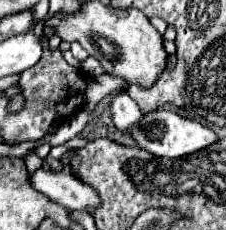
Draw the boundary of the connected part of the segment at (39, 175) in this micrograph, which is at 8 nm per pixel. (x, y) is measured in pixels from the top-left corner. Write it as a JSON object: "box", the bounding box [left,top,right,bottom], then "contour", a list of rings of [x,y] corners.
{"box":[29,169,99,211],"contour":[[[37,169],[35,173],[29,173],[29,183],[33,189],[47,195],[51,201],[67,207],[69,211],[83,211],[87,207],[99,205],[99,195],[95,195],[95,189],[87,187],[67,169],[61,173]]]}

